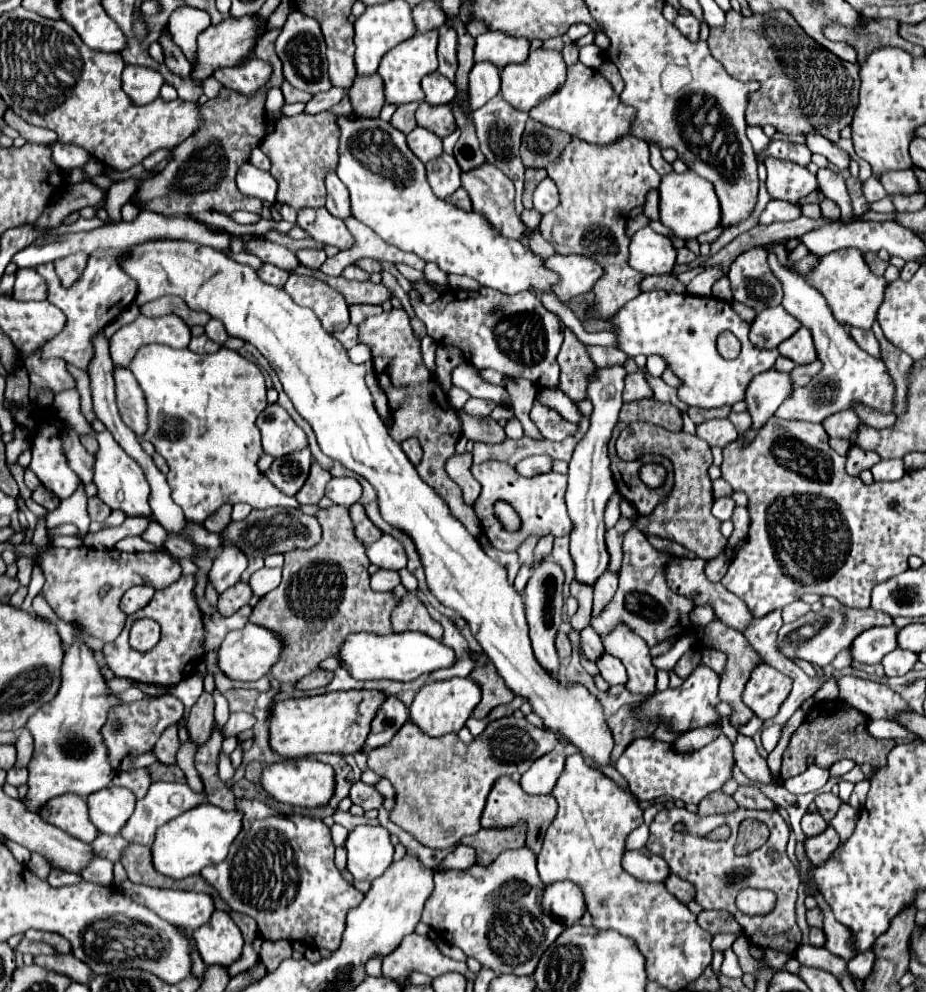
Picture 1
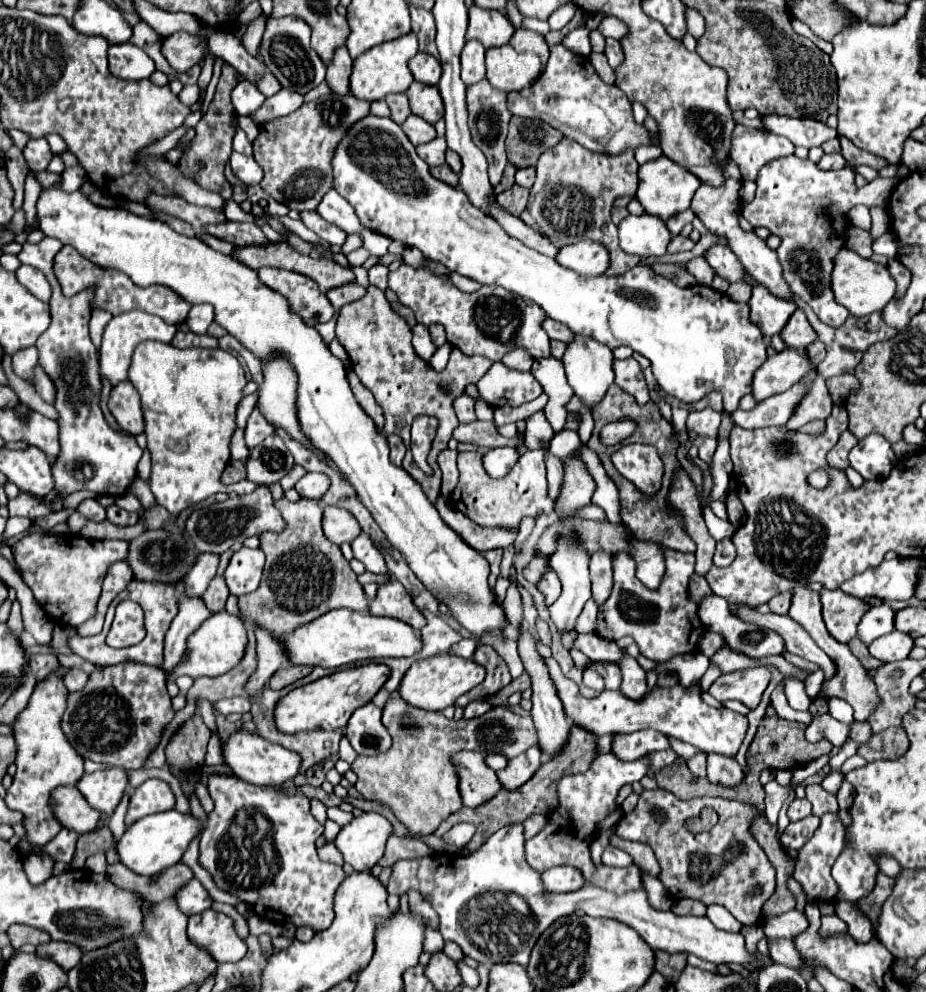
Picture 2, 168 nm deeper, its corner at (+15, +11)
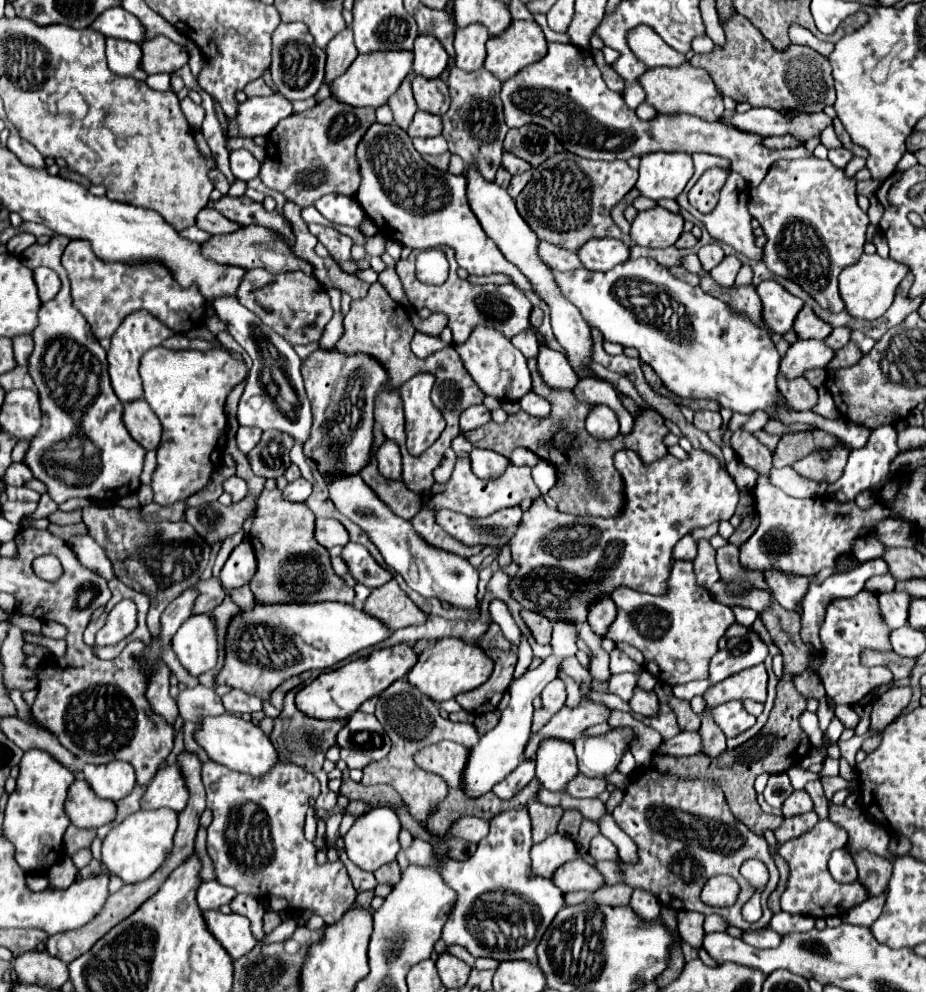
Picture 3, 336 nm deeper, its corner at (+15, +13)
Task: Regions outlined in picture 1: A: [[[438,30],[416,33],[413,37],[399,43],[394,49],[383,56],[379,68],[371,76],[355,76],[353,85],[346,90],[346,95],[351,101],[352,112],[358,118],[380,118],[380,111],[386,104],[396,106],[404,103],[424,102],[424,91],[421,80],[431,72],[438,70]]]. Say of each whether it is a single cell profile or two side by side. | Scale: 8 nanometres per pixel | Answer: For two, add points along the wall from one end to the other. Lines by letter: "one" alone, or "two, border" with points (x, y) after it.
A: two, border (376, 71), (382, 80), (383, 96), (386, 103)

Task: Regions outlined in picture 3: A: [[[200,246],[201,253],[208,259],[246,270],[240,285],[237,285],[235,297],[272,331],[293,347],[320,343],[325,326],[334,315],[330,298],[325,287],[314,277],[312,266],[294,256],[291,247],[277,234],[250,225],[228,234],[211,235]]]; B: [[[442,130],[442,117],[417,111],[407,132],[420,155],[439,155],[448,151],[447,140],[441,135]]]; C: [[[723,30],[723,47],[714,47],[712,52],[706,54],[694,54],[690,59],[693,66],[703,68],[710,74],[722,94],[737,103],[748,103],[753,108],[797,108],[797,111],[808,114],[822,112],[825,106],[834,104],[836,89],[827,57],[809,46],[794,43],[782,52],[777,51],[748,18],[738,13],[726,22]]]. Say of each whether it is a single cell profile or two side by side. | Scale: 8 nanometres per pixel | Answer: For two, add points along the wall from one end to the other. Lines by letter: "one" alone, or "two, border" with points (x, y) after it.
A: two, border (246, 270), (261, 267), (272, 273), (279, 273), (300, 269), (312, 275)
B: two, border (440, 135), (429, 137), (416, 136), (413, 139)
C: one

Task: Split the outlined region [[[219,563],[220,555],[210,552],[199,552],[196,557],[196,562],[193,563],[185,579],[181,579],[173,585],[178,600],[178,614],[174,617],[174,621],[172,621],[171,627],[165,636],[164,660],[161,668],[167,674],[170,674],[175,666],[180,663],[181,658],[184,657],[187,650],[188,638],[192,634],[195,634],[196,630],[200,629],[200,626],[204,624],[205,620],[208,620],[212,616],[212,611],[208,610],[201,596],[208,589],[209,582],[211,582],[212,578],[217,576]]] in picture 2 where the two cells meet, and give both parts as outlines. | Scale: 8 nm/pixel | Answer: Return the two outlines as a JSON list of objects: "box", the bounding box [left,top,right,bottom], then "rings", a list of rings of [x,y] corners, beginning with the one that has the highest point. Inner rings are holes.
[{"box":[185,552,220,597],"rings":[[[199,552],[188,575],[185,576],[185,588],[188,595],[201,597],[212,578],[217,576],[220,555],[210,552]]]},{"box":[161,579,212,674],"rings":[[[185,579],[175,582],[173,587],[178,600],[178,614],[174,617],[165,636],[164,660],[161,668],[167,674],[170,674],[184,657],[188,638],[195,634],[205,620],[212,616],[212,611],[208,610],[201,597],[188,595]]]}]

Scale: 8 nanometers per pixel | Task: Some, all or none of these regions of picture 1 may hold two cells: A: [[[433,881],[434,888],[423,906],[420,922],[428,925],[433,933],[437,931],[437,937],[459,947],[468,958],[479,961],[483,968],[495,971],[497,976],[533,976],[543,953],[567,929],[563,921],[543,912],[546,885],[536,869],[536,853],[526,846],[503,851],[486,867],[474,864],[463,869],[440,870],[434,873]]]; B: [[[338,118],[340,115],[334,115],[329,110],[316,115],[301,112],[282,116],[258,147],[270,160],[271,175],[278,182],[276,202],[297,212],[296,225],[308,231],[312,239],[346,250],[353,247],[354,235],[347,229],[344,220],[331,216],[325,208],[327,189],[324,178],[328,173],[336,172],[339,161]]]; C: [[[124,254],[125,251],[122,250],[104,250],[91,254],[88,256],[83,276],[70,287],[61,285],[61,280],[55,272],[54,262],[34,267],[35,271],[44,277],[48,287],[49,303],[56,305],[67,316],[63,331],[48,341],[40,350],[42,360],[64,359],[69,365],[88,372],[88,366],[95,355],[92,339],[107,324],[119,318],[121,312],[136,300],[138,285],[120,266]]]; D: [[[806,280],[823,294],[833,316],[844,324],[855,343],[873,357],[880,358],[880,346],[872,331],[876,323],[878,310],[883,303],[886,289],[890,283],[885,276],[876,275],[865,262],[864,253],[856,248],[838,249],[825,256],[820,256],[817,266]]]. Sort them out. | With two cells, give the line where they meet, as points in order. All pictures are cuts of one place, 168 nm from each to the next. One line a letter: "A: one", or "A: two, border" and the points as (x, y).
A: one
B: two, border (324, 207), (305, 207), (297, 213)
C: one
D: two, border (844, 325), (847, 324), (871, 330)

